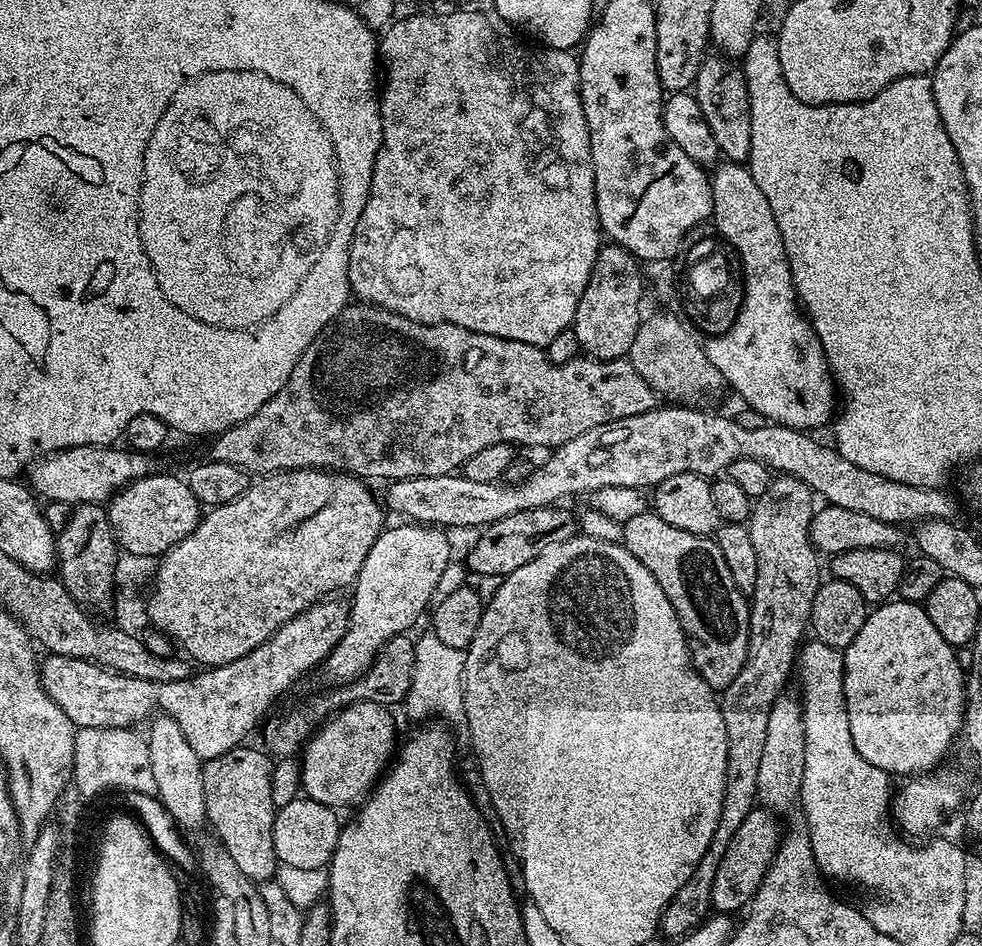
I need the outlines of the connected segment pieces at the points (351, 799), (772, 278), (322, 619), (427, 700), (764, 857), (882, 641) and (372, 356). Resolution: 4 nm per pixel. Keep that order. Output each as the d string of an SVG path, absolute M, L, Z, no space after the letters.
M358 700L321 724L299 757L300 784L307 799L337 810L355 809L367 800L398 748L396 724L388 712L385 705Z
M720 162L710 176L712 186L712 215L716 228L727 245L736 252L743 269L743 300L736 321L725 333L711 337L704 344L713 369L722 374L725 385L733 388L749 408L758 410L765 421L784 424L787 428L816 430L833 419L838 408L838 389L832 379L832 369L824 356L822 342L812 328L792 284L792 271L782 242L780 224L774 222L774 210L766 202L766 194L758 190L758 182L744 164Z
M325 598L319 600L317 604L311 604L309 608L302 610L294 618L290 618L290 622L283 624L272 637L262 642L262 646L250 650L250 654L229 664L218 664L207 670L197 671L182 682L166 682L165 684L146 682L142 678L110 672L90 660L48 654L43 657L38 668L40 685L44 687L48 697L60 707L62 714L66 714L66 718L70 718L70 722L76 725L77 729L84 727L131 729L139 720L147 721L159 709L163 715L175 718L178 726L182 726L182 734L186 734L186 742L190 742L194 754L198 754L200 761L207 762L241 747L247 741L244 739L255 730L256 723L258 723L258 728L261 723L260 718L267 712L268 707L303 672L310 671L315 664L316 667L323 665L324 659L334 650L334 646L338 646L338 642L348 629L349 605L345 601L343 604L342 601L336 599L340 598Z
M425 634L421 640L417 639L415 646L416 661L412 671L412 683L414 696L416 692L416 704L405 703L403 705L405 714L412 720L420 720L416 722L439 718L445 725L451 726L453 729L463 729L466 725L466 714L464 713L465 649L446 646L446 642L442 642L431 634Z
M755 808L746 816L738 831L731 838L726 854L718 864L718 871L711 886L712 908L720 914L734 914L751 903L773 860L779 844L780 825L775 815L767 809Z
M893 599L891 602L881 603L873 607L867 613L865 622L858 634L854 635L854 640L850 642L848 648L843 649L844 654L844 701L848 711L848 721L850 722L850 738L854 738L854 750L870 762L870 766L878 766L882 771L891 774L893 777L904 776L911 778L917 774L928 774L941 767L944 755L948 752L948 747L952 744L952 739L959 737L962 732L964 722L964 701L966 699L966 672L960 669L960 660L956 657L957 649L938 634L934 622L930 622L928 612L919 603L911 600Z
M363 302L349 303L348 307L340 311L340 315L324 329L316 340L302 354L298 366L294 366L294 374L262 406L262 410L254 410L246 422L238 422L238 426L228 428L219 433L211 441L211 459L218 462L230 462L230 466L238 466L243 472L255 474L263 478L274 472L297 472L299 468L319 468L333 472L347 472L350 476L369 478L377 476L383 482L405 480L406 478L422 478L423 476L451 476L457 470L463 469L464 464L478 450L486 450L486 446L510 444L524 448L548 448L554 450L570 438L578 438L578 434L586 434L586 430L594 430L594 426L602 426L606 422L614 422L618 418L630 418L634 414L646 414L657 407L658 393L649 386L646 378L634 370L634 366L627 358L623 360L593 360L591 358L577 358L555 364L548 357L543 347L526 342L518 342L510 338L498 338L490 334L478 334L474 330L466 330L462 326L453 324L423 324L414 322L410 318L402 318L398 314L389 312L386 308L377 308L375 304Z

